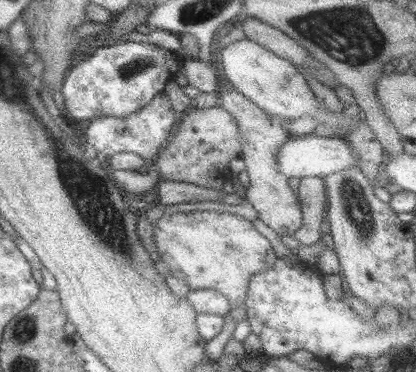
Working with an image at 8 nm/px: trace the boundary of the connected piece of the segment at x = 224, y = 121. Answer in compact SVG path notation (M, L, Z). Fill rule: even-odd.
M220 106L208 109L192 108L182 117L168 145L158 153L154 164L160 178L206 187L211 180L234 176L229 172L229 163L240 158L243 142L235 118Z

